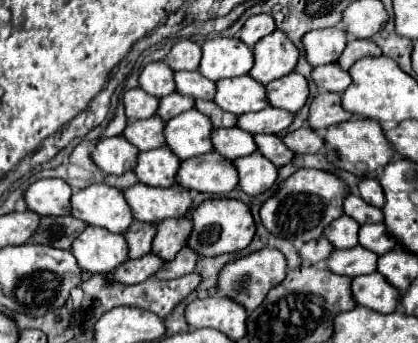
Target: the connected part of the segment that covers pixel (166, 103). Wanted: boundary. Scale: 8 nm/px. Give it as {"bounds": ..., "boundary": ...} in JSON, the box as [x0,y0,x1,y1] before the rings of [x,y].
{"bounds":[159,93,195,121],"boundary":[[[171,93],[171,95],[167,95],[167,97],[163,97],[161,99],[161,107],[159,107],[159,115],[165,119],[165,121],[169,121],[169,119],[173,119],[173,117],[177,117],[179,113],[183,113],[183,111],[189,111],[189,109],[193,109],[195,107],[195,99],[193,97],[187,97],[187,95],[181,95],[181,93]]]}

